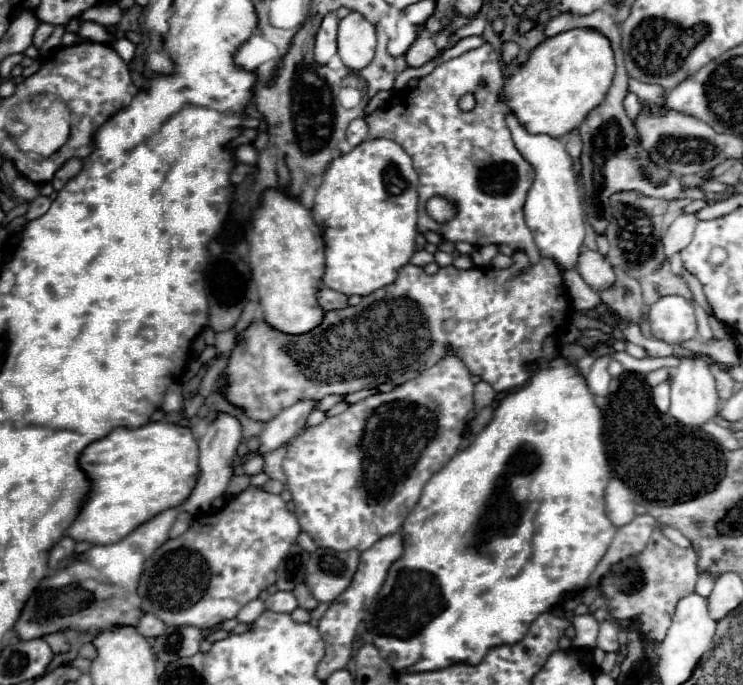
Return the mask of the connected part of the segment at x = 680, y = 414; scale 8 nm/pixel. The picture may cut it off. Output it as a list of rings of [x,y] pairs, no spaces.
[[[683,358],[681,364],[675,368],[673,372],[673,380],[671,380],[671,406],[669,406],[669,414],[685,424],[685,426],[693,426],[693,428],[701,428],[703,424],[707,424],[709,420],[713,420],[713,416],[719,412],[719,396],[715,390],[715,378],[709,370],[709,366],[701,360],[701,358]]]

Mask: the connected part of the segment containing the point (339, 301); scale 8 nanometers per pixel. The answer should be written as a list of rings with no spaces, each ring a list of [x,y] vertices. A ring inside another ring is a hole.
[[[319,288],[317,292],[317,302],[323,310],[339,310],[343,306],[347,306],[347,296],[345,294],[339,294],[331,288]]]

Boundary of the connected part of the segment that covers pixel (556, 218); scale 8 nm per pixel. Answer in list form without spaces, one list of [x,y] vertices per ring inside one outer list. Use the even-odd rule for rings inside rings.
[[[507,112],[505,120],[507,120],[507,126],[511,130],[517,150],[535,170],[535,178],[533,178],[533,184],[527,192],[527,200],[523,206],[525,224],[533,232],[535,244],[539,246],[543,256],[559,262],[559,266],[563,270],[573,268],[577,262],[577,256],[581,252],[583,236],[585,236],[585,214],[581,208],[573,160],[563,144],[563,140],[551,138],[545,134],[529,134],[513,112]]]

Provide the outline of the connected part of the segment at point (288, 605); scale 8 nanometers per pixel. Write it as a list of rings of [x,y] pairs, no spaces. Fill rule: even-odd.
[[[275,592],[265,600],[265,608],[273,612],[291,614],[297,608],[297,598],[293,592]]]

